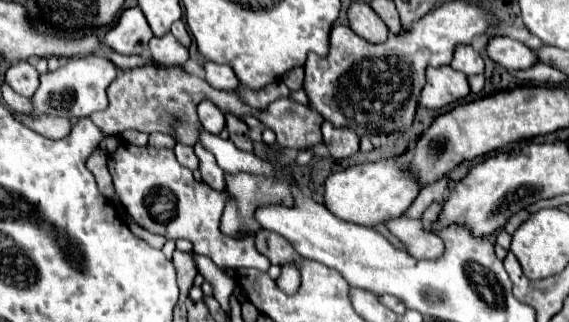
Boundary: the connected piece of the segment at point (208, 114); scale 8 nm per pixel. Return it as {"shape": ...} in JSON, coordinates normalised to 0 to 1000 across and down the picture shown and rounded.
{"shape":[[[351,317],[348,323],[348,366],[351,366],[351,385],[366,410],[387,416],[387,404],[394,398],[394,354],[373,317]]]}

